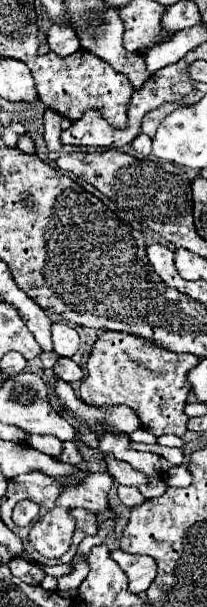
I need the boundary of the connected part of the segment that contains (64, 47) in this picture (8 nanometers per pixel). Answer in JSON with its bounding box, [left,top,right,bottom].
[48,25,80,57]

